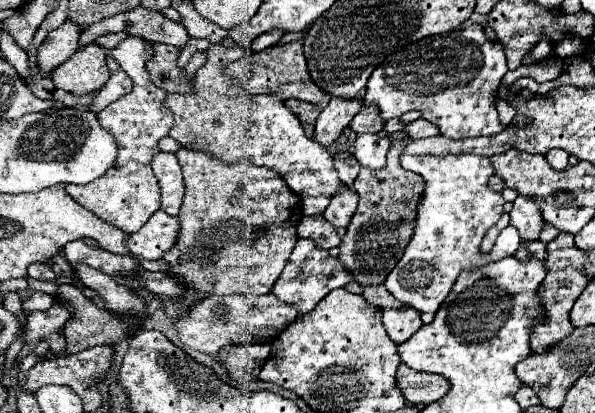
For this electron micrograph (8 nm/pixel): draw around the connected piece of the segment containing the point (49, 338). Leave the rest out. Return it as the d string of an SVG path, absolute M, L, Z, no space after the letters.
M54 302L54 306L46 312L32 312L28 314L28 326L24 332L24 344L46 340L50 344L50 350L56 354L64 352L66 340L62 336L62 326L68 320L70 312L60 306L60 302Z

